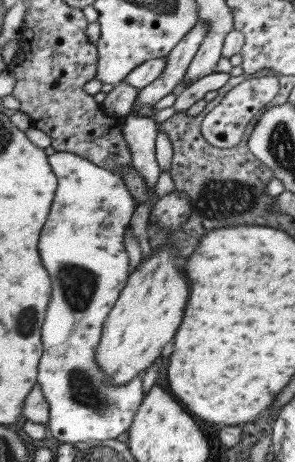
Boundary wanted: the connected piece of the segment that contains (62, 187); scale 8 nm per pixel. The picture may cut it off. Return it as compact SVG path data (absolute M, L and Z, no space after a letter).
M55 152L47 156L47 163L50 165L52 172L57 180L56 190L48 211L48 218L42 226L42 232L40 232L40 238L38 238L38 254L40 254L40 260L42 260L42 266L46 268L48 276L50 276L50 282L52 282L52 296L48 300L48 306L46 306L46 312L44 313L44 326L40 328L40 340L42 343L42 356L37 363L37 381L42 389L42 394L48 403L48 433L60 443L74 444L86 441L103 441L108 439L115 439L118 435L127 432L130 424L132 423L133 416L140 406L142 397L142 372L137 374L132 380L129 380L126 384L110 384L105 380L103 372L100 371L100 367L96 365L94 361L94 354L96 354L96 348L98 341L100 340L100 334L102 334L102 324L106 320L106 316L109 314L112 306L118 299L121 288L125 285L128 272L128 257L126 251L124 251L124 230L128 227L128 221L132 218L132 212L135 209L135 203L130 196L128 189L122 182L122 179L116 172L109 171L102 168L99 165L92 163L90 160L86 160L84 157L76 156L69 152Z

